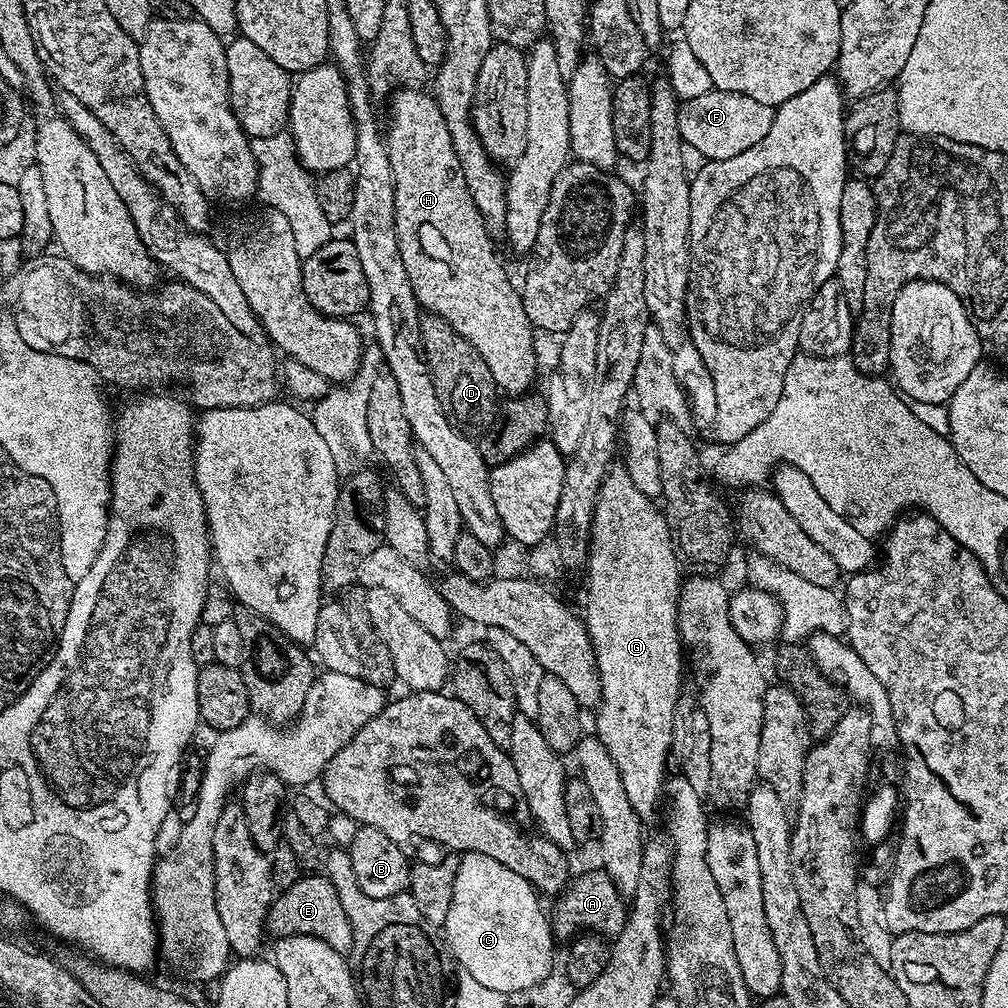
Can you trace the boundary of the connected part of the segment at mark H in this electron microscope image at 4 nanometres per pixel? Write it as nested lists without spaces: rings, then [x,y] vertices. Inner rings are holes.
[[[401,88],[391,97],[390,103],[392,103],[392,129],[386,132],[386,143],[388,145],[388,157],[390,158],[390,170],[392,171],[392,182],[394,184],[394,226],[398,234],[398,250],[402,254],[402,266],[406,266],[406,274],[410,278],[410,286],[414,290],[414,298],[420,303],[421,309],[425,313],[450,322],[450,326],[454,326],[454,330],[458,330],[458,334],[462,334],[462,338],[466,338],[466,342],[470,346],[474,346],[474,350],[480,355],[482,362],[486,362],[486,366],[490,366],[490,374],[501,393],[508,392],[504,394],[509,397],[523,396],[531,389],[528,387],[536,380],[536,340],[532,337],[534,329],[530,318],[526,318],[524,302],[517,285],[516,288],[512,285],[512,280],[508,277],[507,270],[500,265],[500,260],[496,257],[496,248],[492,245],[493,233],[488,225],[485,224],[478,206],[474,206],[474,198],[466,186],[466,178],[462,174],[462,166],[458,162],[458,154],[454,154],[454,142],[450,138],[450,130],[446,126],[446,118],[442,118],[442,110],[436,105],[435,99],[429,93],[427,96],[424,90]]]

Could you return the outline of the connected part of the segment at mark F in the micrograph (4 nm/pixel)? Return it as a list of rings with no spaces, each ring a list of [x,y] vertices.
[[[713,90],[680,104],[678,130],[681,140],[685,144],[694,146],[704,156],[705,161],[725,160],[726,158],[734,158],[734,154],[742,154],[742,150],[750,150],[750,146],[754,146],[754,142],[762,142],[762,138],[766,138],[766,133],[770,130],[775,117],[776,114],[771,104],[754,102],[754,98],[743,96],[737,92]]]

